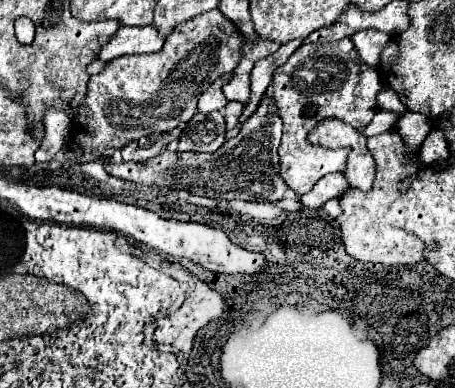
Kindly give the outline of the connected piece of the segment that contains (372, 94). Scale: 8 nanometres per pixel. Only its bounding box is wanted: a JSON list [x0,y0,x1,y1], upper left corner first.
[267,37,381,195]

